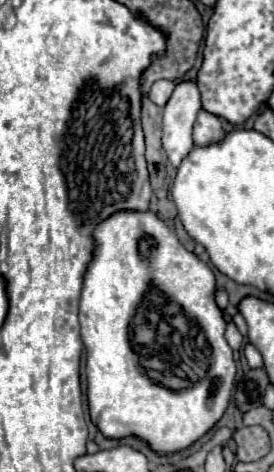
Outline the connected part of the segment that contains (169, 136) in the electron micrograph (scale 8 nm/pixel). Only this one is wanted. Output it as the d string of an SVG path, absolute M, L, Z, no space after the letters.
M182 81L176 85L170 101L164 107L164 127L162 127L162 147L174 167L194 147L192 125L200 111L200 91L194 81Z

